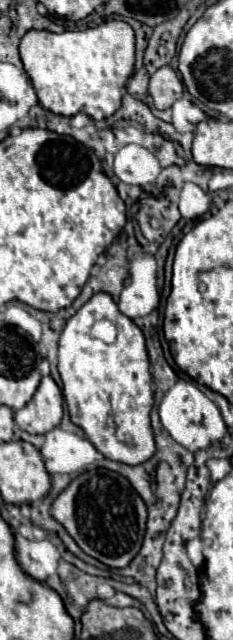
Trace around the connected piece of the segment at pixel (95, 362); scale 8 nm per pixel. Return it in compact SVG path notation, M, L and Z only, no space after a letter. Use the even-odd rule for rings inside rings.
M99 292L77 310L65 324L58 341L59 374L63 382L63 396L71 420L83 428L85 436L109 460L123 464L143 464L155 452L149 412L153 408L149 356L145 336L139 326L119 312L111 294ZM97 320L111 320L119 334L115 344L105 344L91 338L89 330Z

